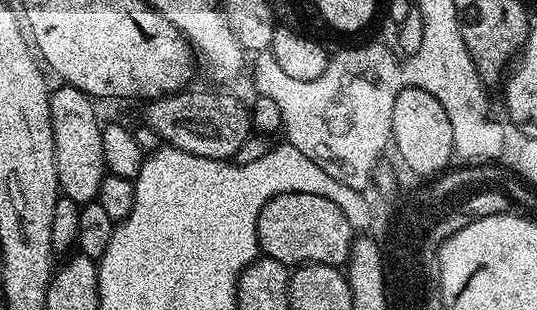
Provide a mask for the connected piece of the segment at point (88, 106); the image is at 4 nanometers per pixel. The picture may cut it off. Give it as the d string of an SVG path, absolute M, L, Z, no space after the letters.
M71 84L55 87L50 93L50 117L56 150L58 186L61 195L75 200L79 206L97 201L100 182L103 176L107 175L102 145L103 125L98 124L94 104L95 101L87 92L73 88Z

